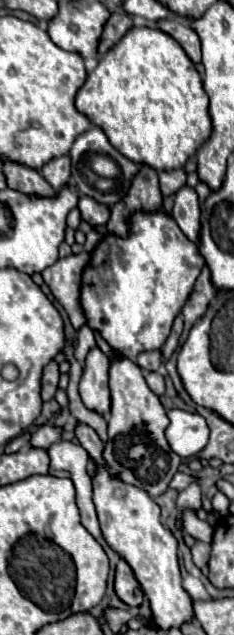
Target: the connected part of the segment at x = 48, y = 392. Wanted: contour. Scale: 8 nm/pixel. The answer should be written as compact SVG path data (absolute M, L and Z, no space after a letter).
M49 362L43 370L43 376L41 376L41 398L47 402L55 396L55 390L57 390L57 382L59 382L59 368L57 368L57 362Z

